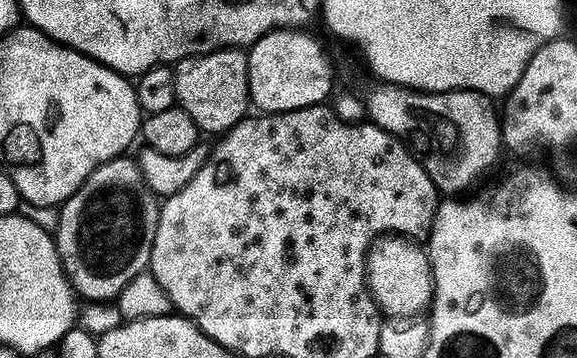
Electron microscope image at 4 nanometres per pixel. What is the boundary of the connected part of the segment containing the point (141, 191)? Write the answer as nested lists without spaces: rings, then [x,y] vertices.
[[[136,158],[109,159],[103,165],[96,167],[91,177],[87,177],[85,184],[69,200],[60,204],[60,211],[55,242],[57,251],[61,254],[61,264],[65,267],[65,273],[69,276],[74,292],[82,300],[90,299],[93,303],[101,303],[104,299],[116,300],[123,285],[127,285],[131,277],[148,268],[151,245],[155,241],[155,229],[161,212],[158,196],[145,186]]]

